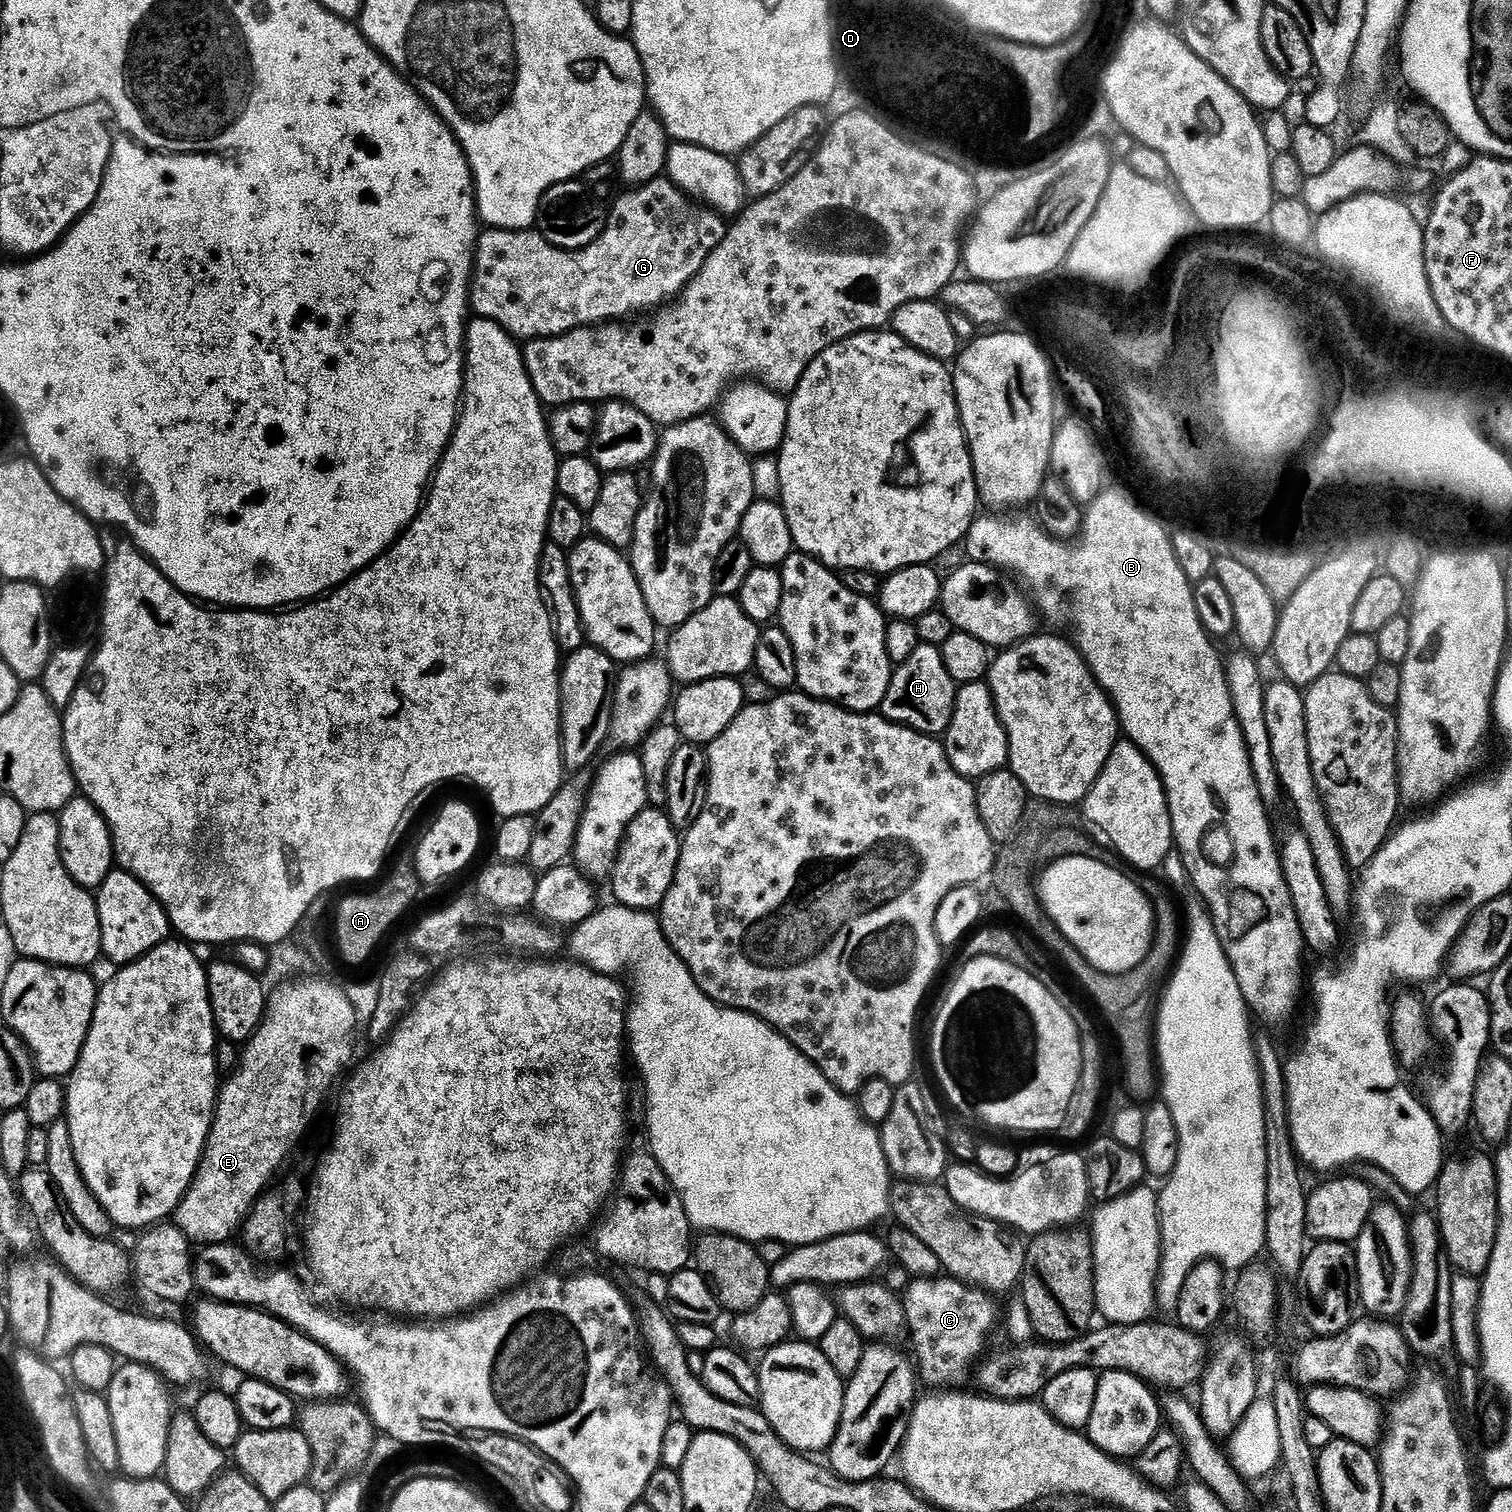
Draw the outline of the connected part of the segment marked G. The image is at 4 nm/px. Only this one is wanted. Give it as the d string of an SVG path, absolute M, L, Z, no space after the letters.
M667 178L651 180L628 190L625 196L618 197L616 205L609 212L607 209L604 229L600 232L598 239L590 242L590 246L586 246L579 252L571 252L565 248L556 248L550 242L546 242L546 238L535 230L498 228L481 231L474 245L468 302L471 311L477 317L493 320L498 326L502 326L509 336L519 338L524 342L539 340L545 336L560 336L564 332L573 332L575 328L587 328L589 326L600 326L605 322L616 322L619 316L628 316L631 312L644 312L647 308L657 307L656 309L659 309L661 306L675 301L680 293L683 292L684 287L696 277L698 270L702 270L706 258L720 245L725 231L725 221L717 213L713 212L710 208L697 207L671 180Z

